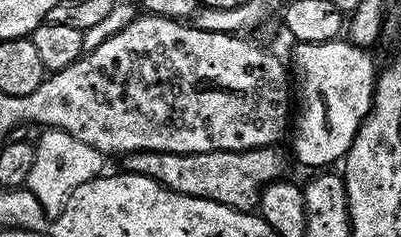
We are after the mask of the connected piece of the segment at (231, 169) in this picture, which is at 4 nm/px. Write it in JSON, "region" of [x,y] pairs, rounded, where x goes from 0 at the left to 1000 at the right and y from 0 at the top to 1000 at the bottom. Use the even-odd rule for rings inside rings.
{"region":[[[661,624],[631,637],[531,637],[526,650],[496,654],[409,654],[397,646],[354,641],[334,658],[334,726],[344,738],[367,738],[379,755],[397,759],[411,789],[426,793],[451,823],[486,827],[489,840],[531,844],[546,861],[564,861],[594,890],[623,895],[648,852],[648,802],[631,793],[631,772],[643,789],[661,789],[673,772],[703,759],[711,734],[711,679],[698,633]]]}

